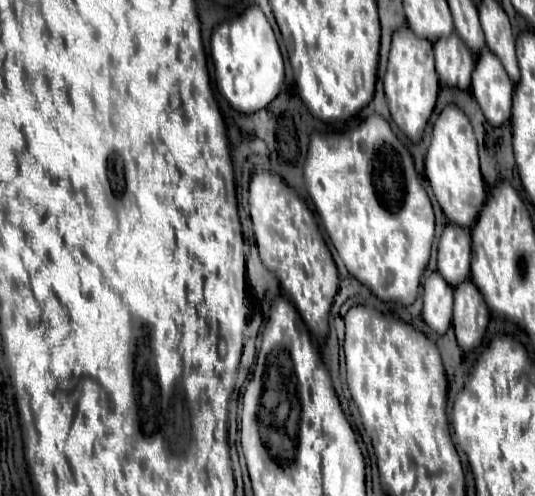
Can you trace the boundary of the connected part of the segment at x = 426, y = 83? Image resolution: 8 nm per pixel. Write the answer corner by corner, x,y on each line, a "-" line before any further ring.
407,26
397,30
391,40
389,62
383,84
385,84
385,98
391,112
391,120
411,142
421,142
439,94
439,78
433,66
431,42
425,42
425,38
417,38

